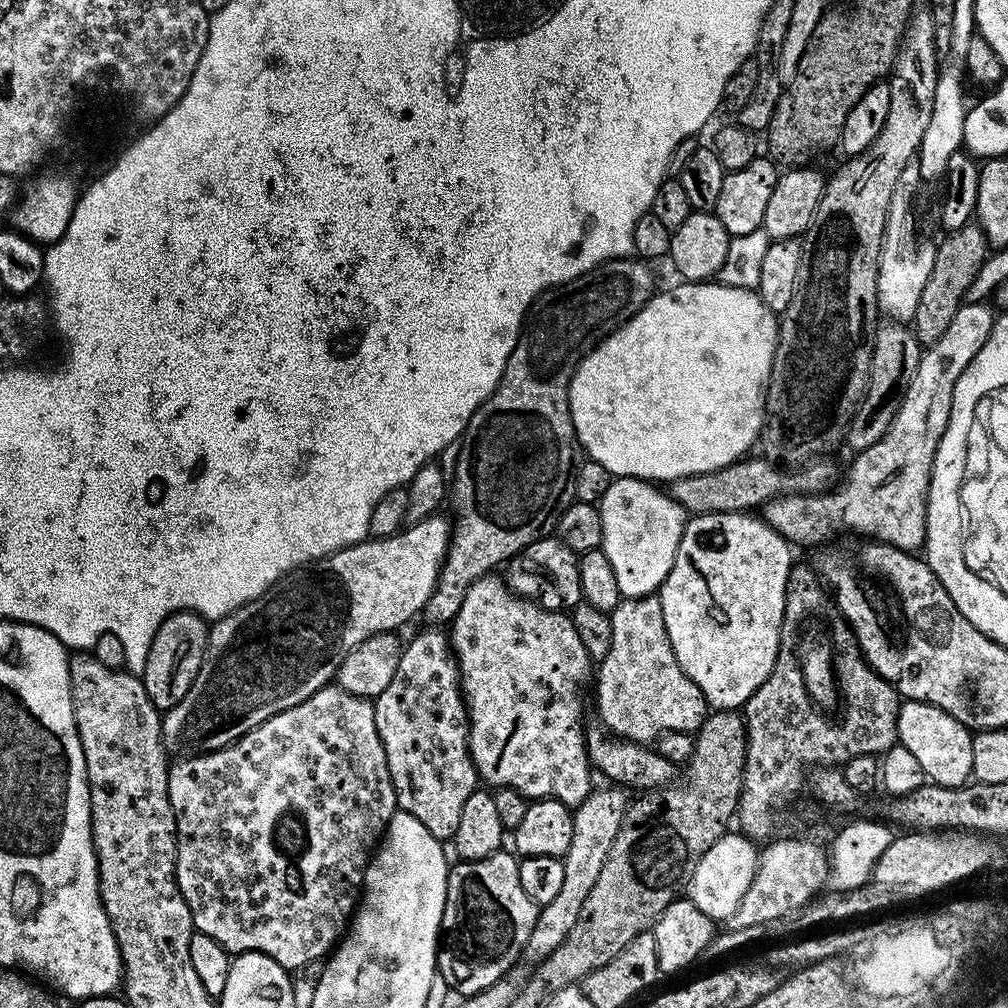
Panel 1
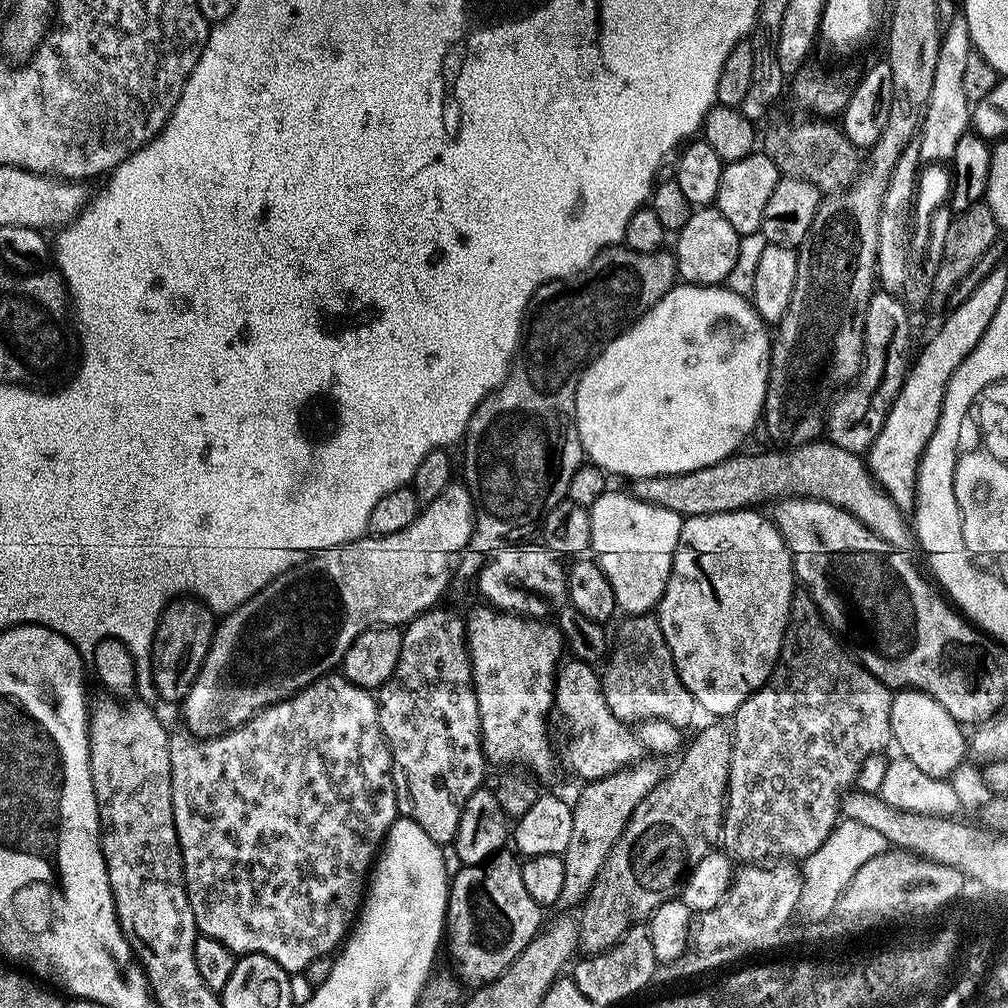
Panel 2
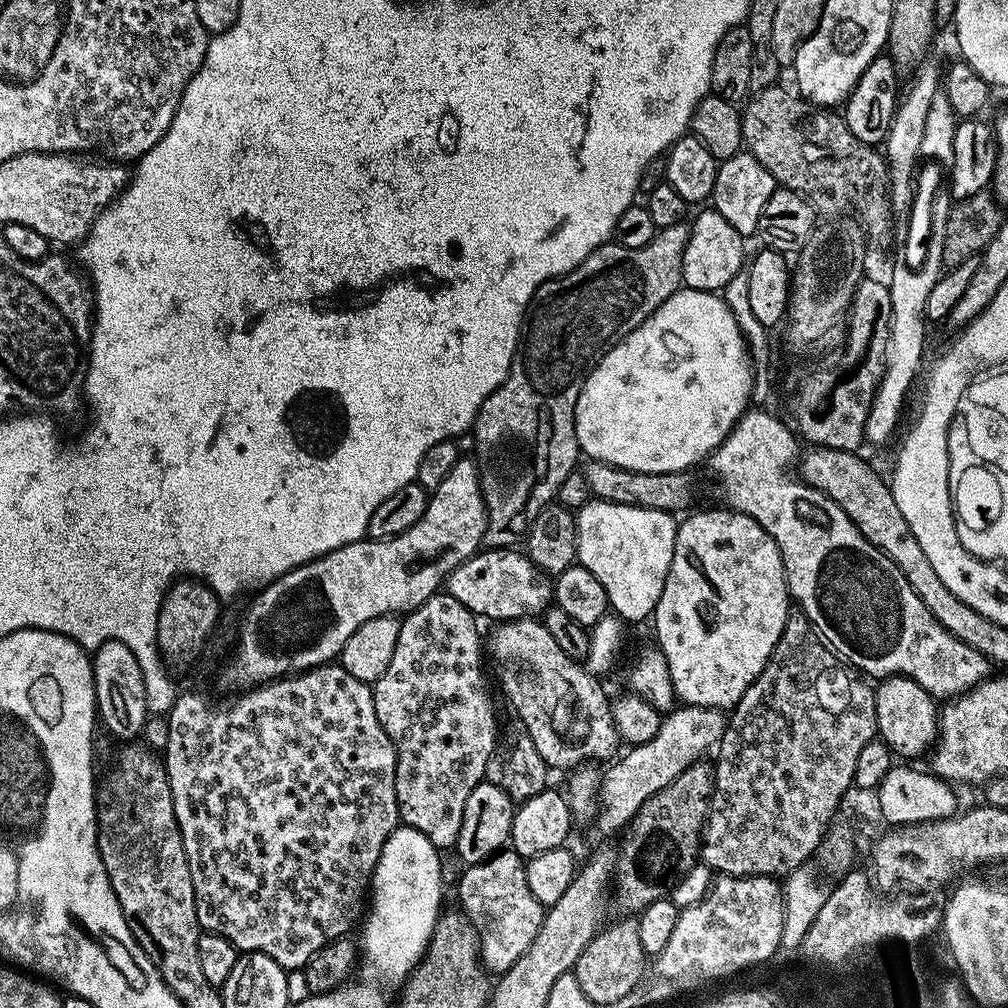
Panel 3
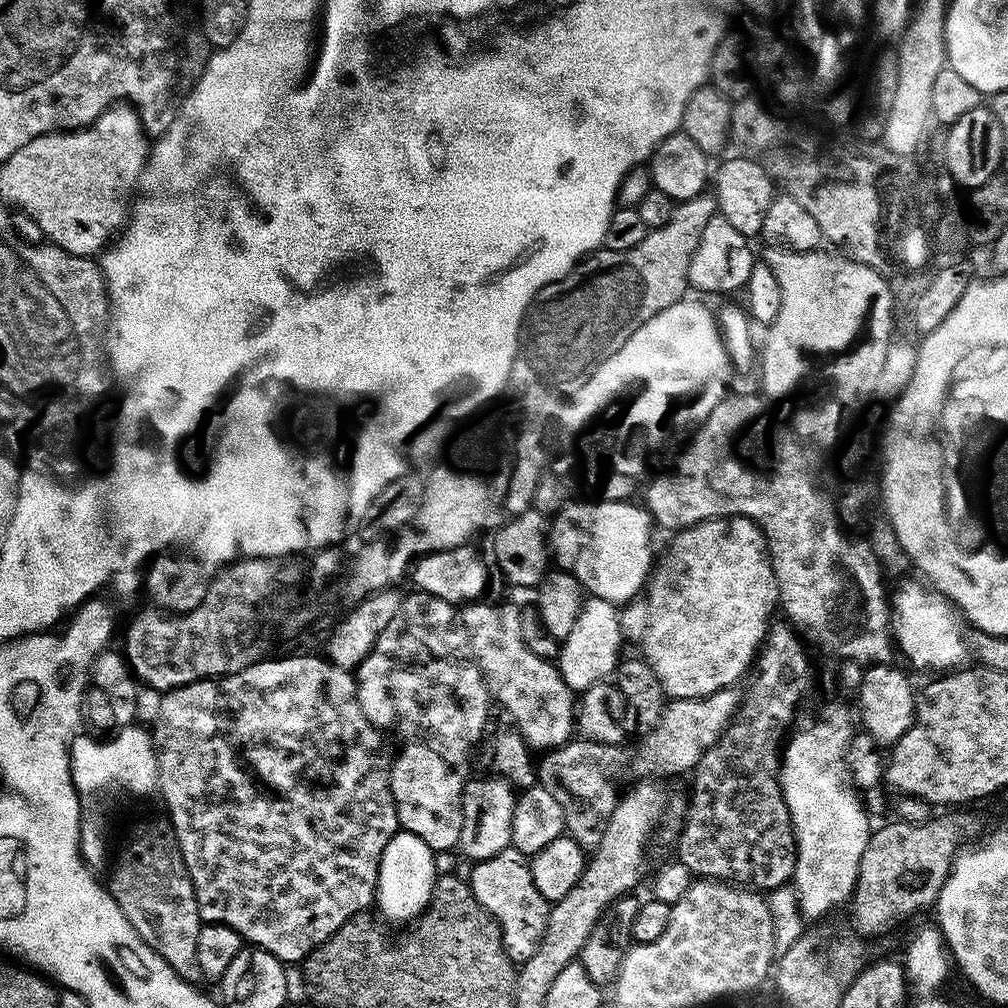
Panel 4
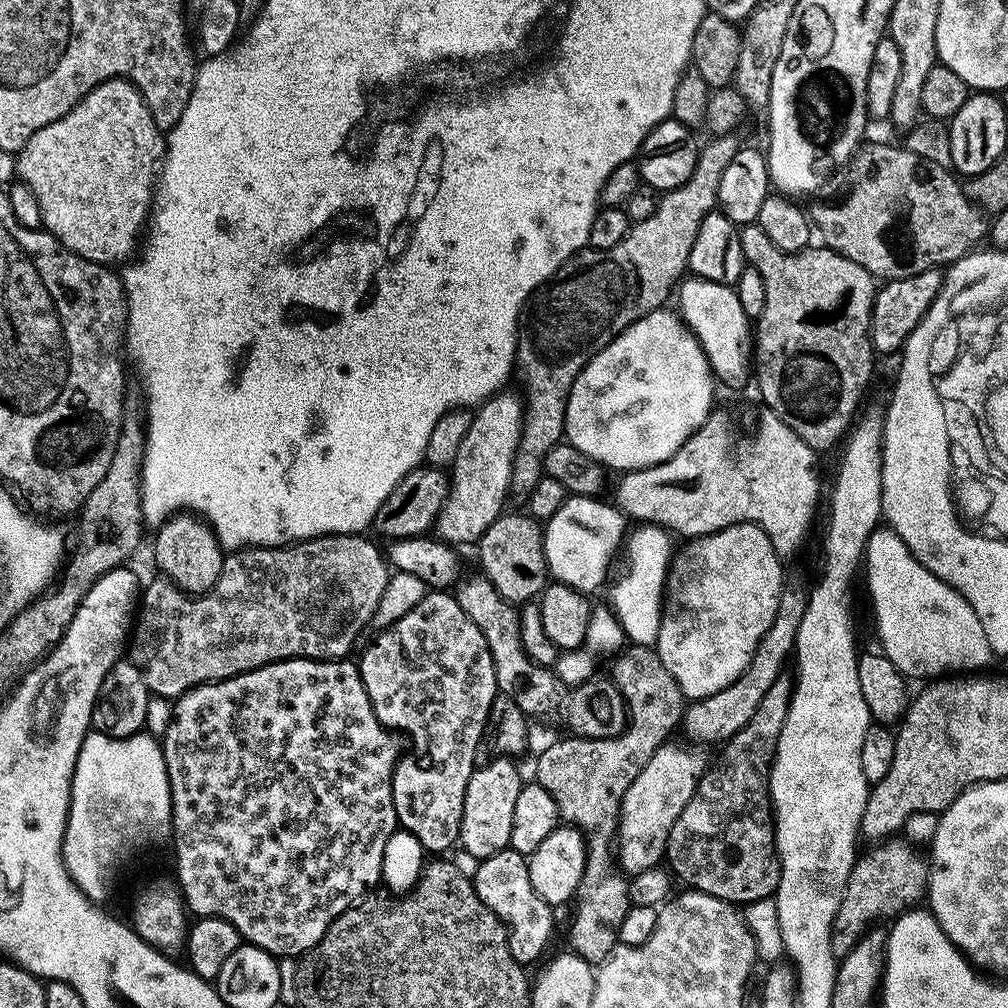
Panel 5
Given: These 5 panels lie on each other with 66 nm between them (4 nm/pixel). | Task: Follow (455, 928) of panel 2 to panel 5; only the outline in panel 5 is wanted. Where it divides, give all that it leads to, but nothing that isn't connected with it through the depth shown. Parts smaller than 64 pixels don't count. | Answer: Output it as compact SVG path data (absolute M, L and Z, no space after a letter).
M512 847L502 849L498 854L487 856L485 860L479 861L477 872L474 877L476 893L478 898L489 908L496 917L508 929L508 945L512 951L512 956L519 964L531 965L531 960L536 960L548 948L548 943L552 940L552 912L553 905L547 904L538 893L534 886L530 886L530 874L528 873L528 861L525 853L516 852Z

